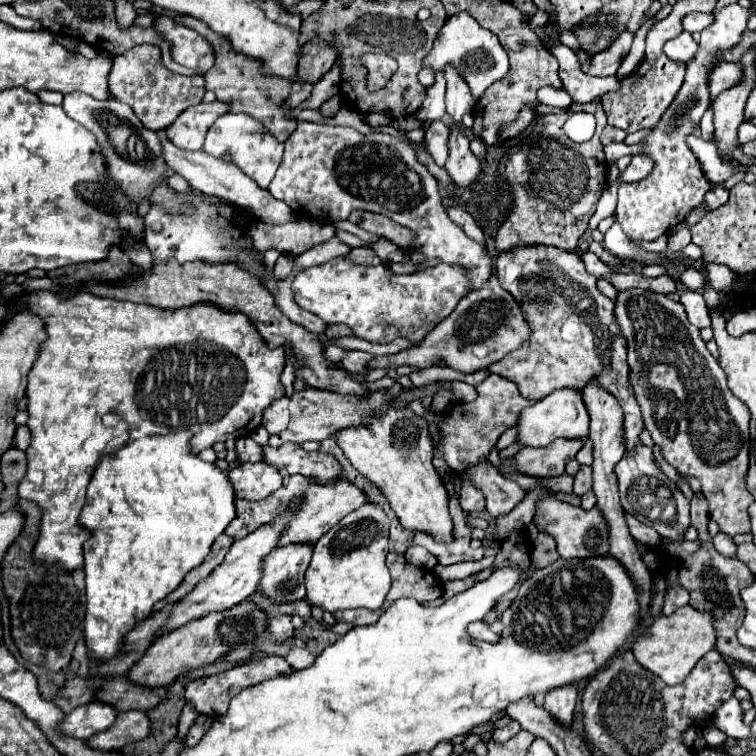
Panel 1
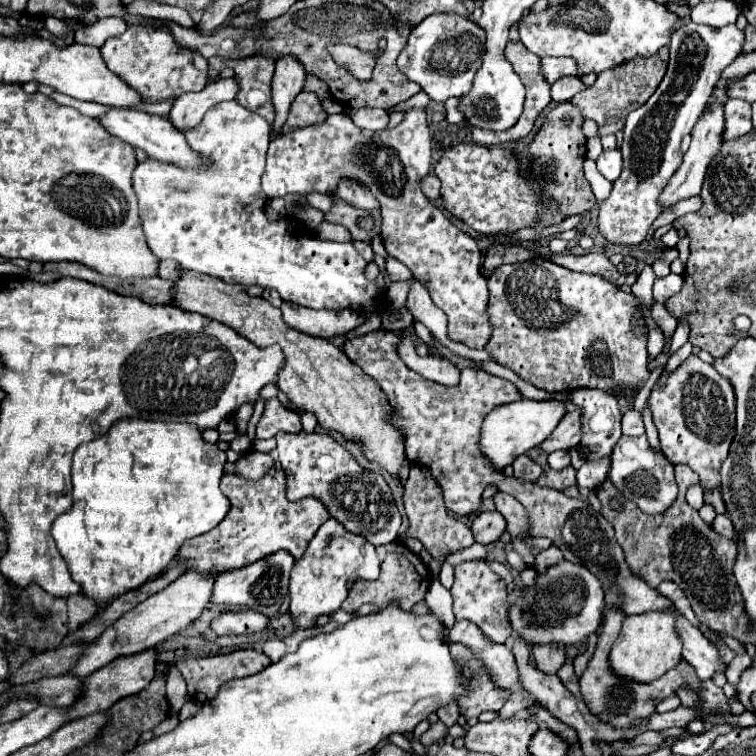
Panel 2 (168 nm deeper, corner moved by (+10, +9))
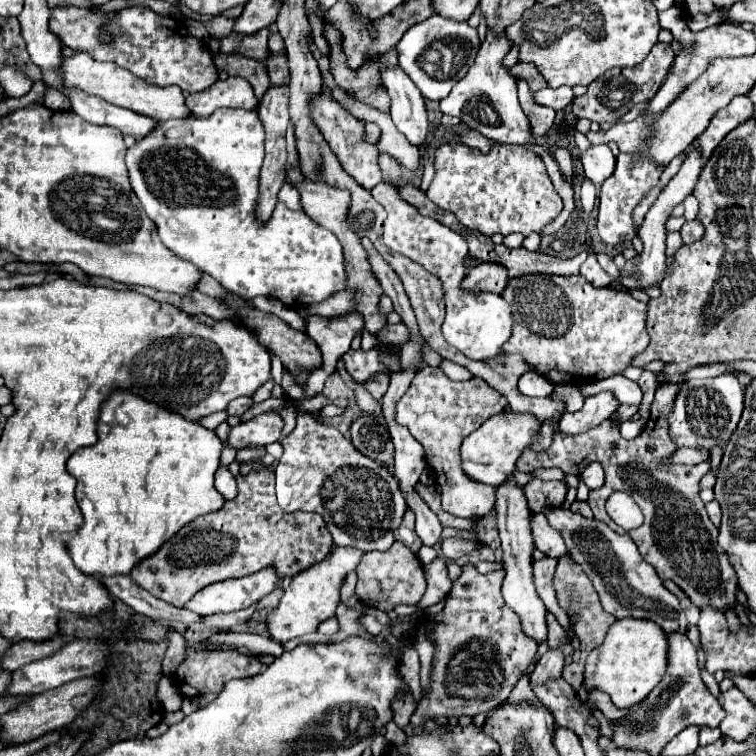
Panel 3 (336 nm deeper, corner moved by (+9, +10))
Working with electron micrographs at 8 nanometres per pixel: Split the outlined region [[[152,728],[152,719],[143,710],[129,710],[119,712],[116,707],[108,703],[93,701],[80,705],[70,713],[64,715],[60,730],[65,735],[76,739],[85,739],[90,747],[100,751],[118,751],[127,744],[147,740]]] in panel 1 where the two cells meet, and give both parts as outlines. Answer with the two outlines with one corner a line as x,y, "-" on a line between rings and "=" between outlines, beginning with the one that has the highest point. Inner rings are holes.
93,701
80,705
64,715
60,730
76,739
89,739
101,731
107,731
115,723
120,712
108,703
=
143,710
120,712
115,723
99,734
86,739
90,747
100,751
118,751
127,744
147,740
152,728
152,719

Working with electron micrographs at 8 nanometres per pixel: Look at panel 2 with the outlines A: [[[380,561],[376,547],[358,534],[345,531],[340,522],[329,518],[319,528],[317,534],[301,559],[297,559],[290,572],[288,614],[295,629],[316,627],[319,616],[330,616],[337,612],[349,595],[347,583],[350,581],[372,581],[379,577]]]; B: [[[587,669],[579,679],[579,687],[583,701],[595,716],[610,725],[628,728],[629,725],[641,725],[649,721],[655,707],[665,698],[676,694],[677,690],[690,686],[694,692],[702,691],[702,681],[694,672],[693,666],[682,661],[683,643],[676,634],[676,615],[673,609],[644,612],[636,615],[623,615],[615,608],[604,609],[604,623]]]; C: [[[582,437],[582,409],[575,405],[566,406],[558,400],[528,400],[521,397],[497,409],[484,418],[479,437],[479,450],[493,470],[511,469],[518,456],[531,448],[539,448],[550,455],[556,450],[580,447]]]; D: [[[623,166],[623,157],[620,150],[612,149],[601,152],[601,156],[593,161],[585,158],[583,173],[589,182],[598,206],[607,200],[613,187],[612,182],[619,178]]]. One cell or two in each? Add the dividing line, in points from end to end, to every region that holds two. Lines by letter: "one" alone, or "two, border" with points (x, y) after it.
A: one
B: two, border (626, 616), (607, 657), (608, 667), (621, 680), (651, 681), (681, 661)
C: two, border (567, 406), (565, 413), (538, 447)
D: two, border (595, 161), (596, 169), (611, 183)

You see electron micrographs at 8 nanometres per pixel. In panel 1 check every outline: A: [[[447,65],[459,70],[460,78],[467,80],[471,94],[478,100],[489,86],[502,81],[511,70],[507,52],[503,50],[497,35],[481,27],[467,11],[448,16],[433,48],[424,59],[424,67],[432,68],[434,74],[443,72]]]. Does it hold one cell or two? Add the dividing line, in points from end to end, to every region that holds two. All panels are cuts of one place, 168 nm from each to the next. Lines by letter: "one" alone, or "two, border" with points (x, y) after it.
A: one

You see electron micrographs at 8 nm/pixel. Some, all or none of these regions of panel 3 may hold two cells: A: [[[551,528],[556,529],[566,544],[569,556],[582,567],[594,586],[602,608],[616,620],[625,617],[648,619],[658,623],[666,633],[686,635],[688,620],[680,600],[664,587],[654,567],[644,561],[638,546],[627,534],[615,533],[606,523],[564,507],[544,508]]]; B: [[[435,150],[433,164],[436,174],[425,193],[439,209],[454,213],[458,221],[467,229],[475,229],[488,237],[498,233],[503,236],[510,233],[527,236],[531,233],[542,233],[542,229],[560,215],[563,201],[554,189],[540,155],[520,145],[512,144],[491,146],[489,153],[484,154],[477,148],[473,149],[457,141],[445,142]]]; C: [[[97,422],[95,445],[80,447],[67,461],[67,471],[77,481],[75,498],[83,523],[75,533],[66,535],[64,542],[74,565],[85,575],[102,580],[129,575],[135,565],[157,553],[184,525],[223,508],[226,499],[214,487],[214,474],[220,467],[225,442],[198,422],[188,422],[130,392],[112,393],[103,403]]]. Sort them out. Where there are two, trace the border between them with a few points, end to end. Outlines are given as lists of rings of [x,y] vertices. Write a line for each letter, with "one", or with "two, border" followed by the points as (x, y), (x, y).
A: one
B: one
C: one

